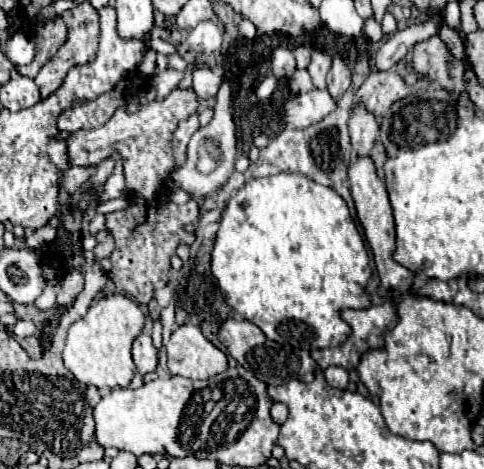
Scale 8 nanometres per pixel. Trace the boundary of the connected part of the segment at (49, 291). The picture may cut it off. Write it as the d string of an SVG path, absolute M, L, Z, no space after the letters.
M57 279L47 281L42 294L35 300L36 307L41 311L46 311L50 308L56 307L56 297L61 285L62 282Z

